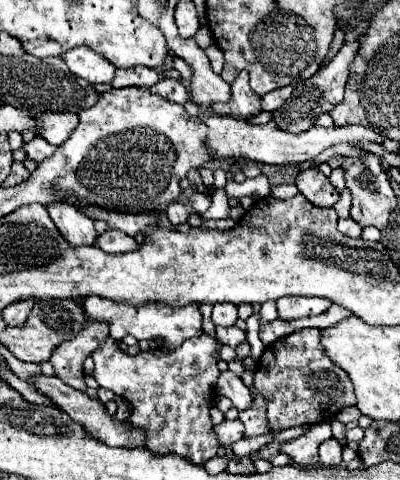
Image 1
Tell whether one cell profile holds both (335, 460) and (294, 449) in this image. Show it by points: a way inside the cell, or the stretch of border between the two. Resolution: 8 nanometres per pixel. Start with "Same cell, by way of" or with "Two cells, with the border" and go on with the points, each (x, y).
Two cells, with the border (319, 464), (319, 446), (325, 440), (330, 440), (331, 438), (333, 438)

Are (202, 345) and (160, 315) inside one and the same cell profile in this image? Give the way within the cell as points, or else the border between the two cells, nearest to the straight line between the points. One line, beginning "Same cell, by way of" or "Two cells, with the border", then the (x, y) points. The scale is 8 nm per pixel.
Two cells, with the border (162, 347), (166, 351), (178, 348), (178, 345), (181, 345), (185, 340), (193, 339), (195, 336), (200, 336), (204, 332)

